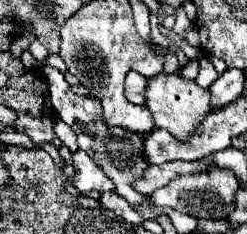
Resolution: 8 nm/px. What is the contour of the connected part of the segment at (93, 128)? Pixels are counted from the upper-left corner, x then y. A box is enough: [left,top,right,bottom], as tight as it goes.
[29,41,153,207]

